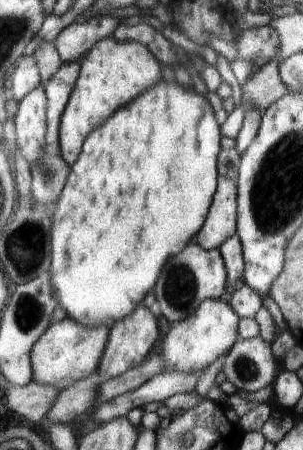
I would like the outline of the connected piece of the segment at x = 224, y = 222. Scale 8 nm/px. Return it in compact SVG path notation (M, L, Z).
M236 148L222 149L217 159L217 193L210 205L205 223L199 230L198 244L204 250L221 247L237 234L238 169L241 153Z

